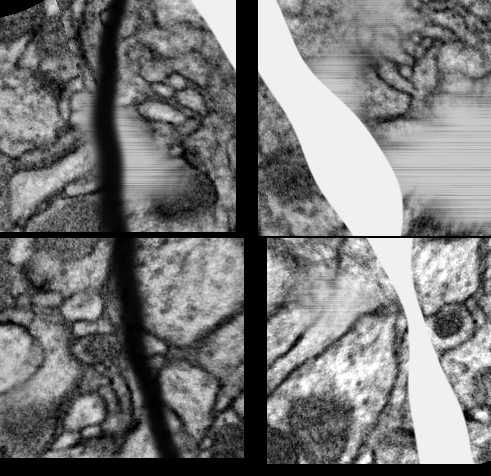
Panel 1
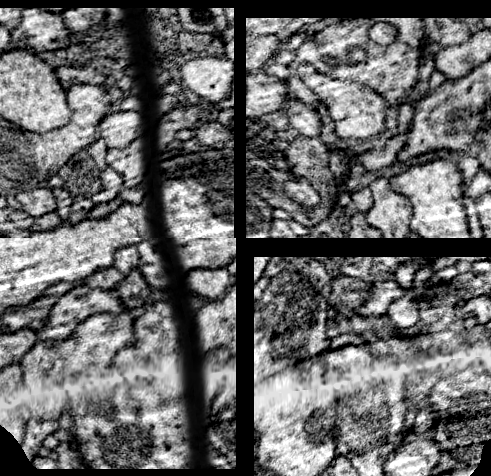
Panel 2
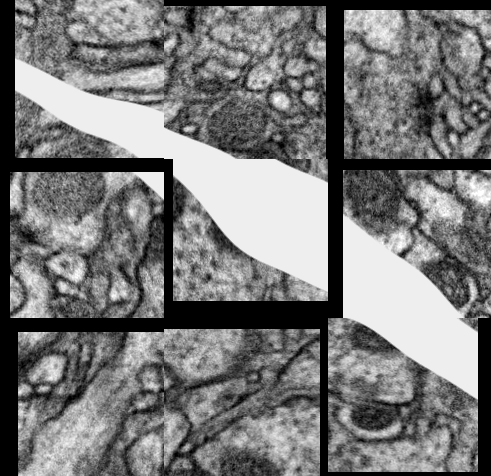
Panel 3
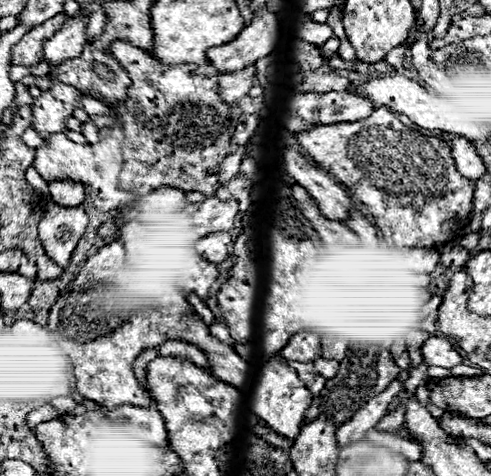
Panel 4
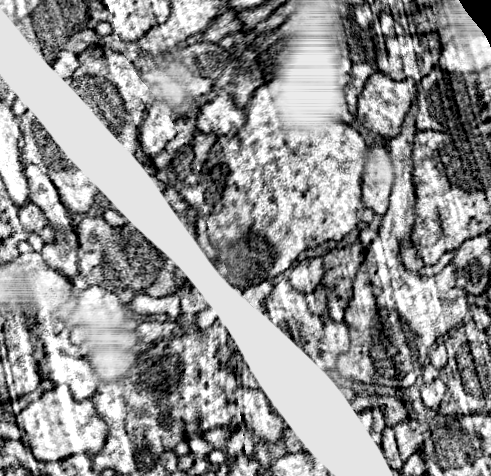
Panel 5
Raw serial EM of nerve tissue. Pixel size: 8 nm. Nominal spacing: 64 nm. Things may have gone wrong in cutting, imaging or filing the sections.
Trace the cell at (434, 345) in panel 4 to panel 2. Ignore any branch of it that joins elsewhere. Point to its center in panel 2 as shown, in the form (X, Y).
(40, 201)

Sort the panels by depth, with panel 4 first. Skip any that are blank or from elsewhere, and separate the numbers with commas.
4, 5, 1, 3, 2

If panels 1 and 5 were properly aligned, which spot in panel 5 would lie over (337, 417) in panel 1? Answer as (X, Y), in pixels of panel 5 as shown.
(479, 176)

